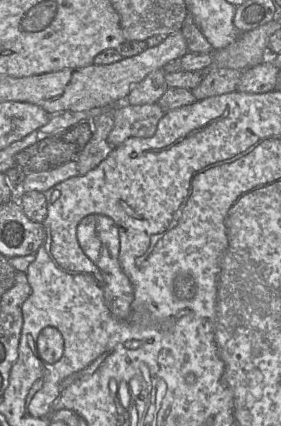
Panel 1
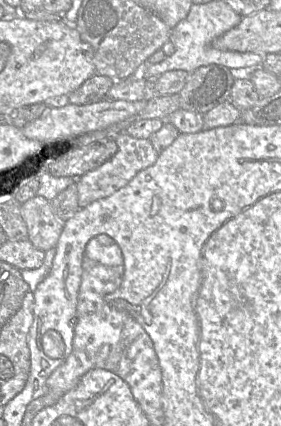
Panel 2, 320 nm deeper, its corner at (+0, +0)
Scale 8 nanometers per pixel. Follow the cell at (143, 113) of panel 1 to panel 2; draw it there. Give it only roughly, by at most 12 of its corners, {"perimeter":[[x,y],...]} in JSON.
{"perimeter":[[124,131],[111,159],[77,179],[80,208],[114,194],[159,153]]}

